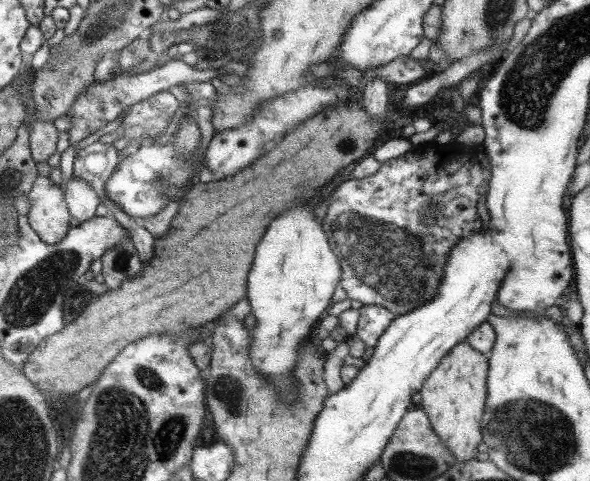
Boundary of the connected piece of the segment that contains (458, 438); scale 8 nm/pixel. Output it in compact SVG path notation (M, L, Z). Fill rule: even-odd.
M464 341L443 358L437 370L423 383L420 391L422 398L419 406L426 409L427 416L433 422L434 431L454 453L459 464L466 464L467 461L477 458L475 448L485 438L481 430L489 394L489 368L488 355Z

